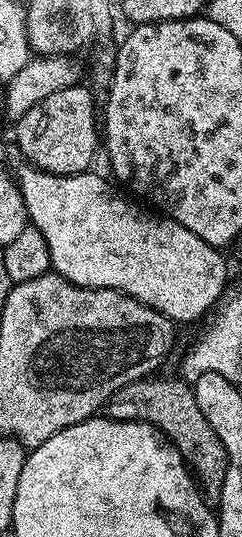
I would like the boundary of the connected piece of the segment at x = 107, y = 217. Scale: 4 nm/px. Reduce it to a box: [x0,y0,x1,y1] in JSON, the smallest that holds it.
[16,164,226,324]

